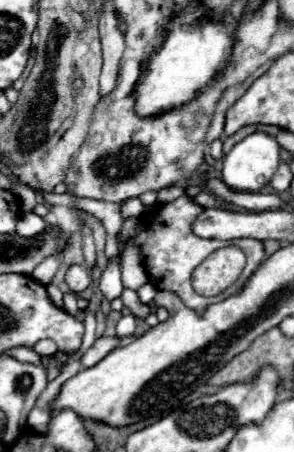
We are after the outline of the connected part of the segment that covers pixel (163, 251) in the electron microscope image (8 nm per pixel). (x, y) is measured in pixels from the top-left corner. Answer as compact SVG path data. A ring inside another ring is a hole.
M180 196L178 200L170 202L170 204L162 204L158 208L156 214L142 214L142 230L136 234L136 244L140 244L140 254L142 254L142 264L144 264L144 270L150 278L150 282L158 288L158 290L172 290L176 292L184 304L188 308L192 308L194 312L204 312L204 308L208 304L214 304L214 302L220 302L224 298L228 298L230 294L236 294L244 282L248 280L248 276L258 268L258 264L264 260L264 248L262 248L262 242L260 240L252 240L252 238L240 238L240 240L204 240L204 238L198 238L196 234L192 234L190 230L190 224L192 220L202 212L204 208L200 204L196 204L190 196ZM224 246L240 246L240 250L246 254L246 266L244 266L244 272L240 274L240 278L230 286L226 288L222 294L218 296L212 296L212 298L206 298L206 296L200 296L194 288L192 288L192 270L204 260L204 256L208 256L210 252L218 250L218 248L224 248Z

